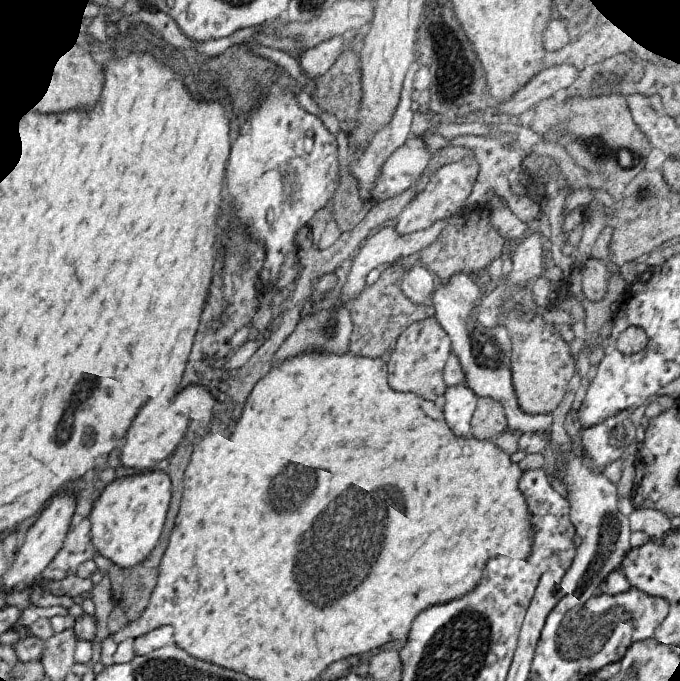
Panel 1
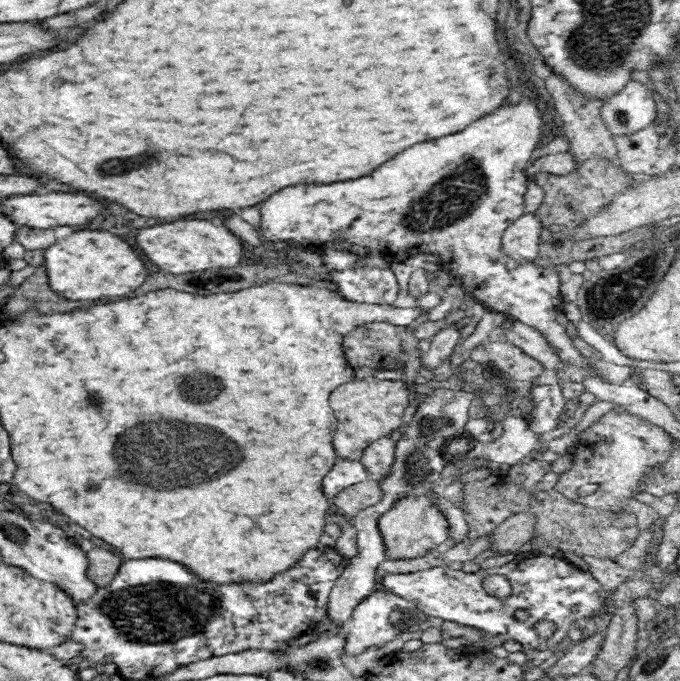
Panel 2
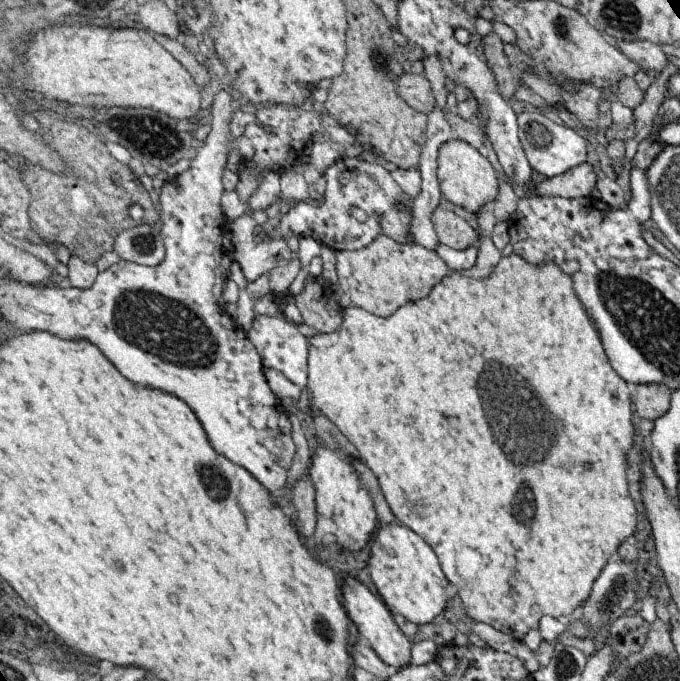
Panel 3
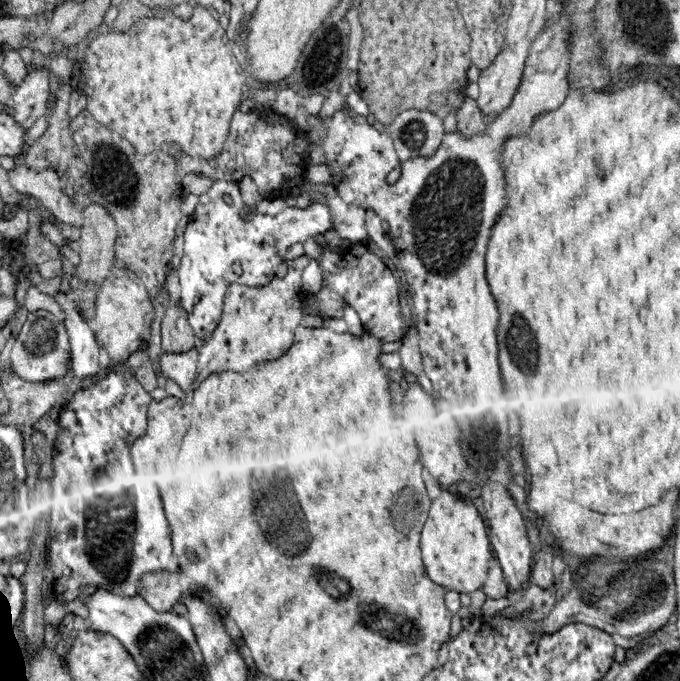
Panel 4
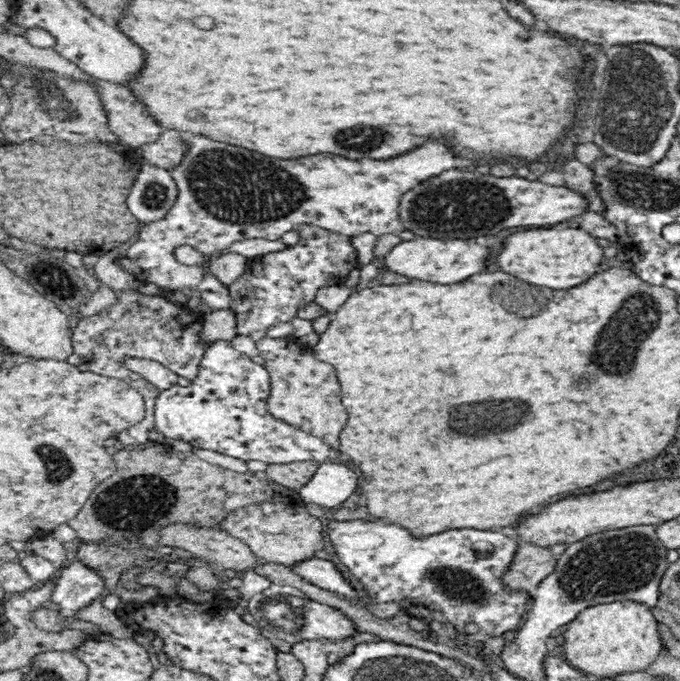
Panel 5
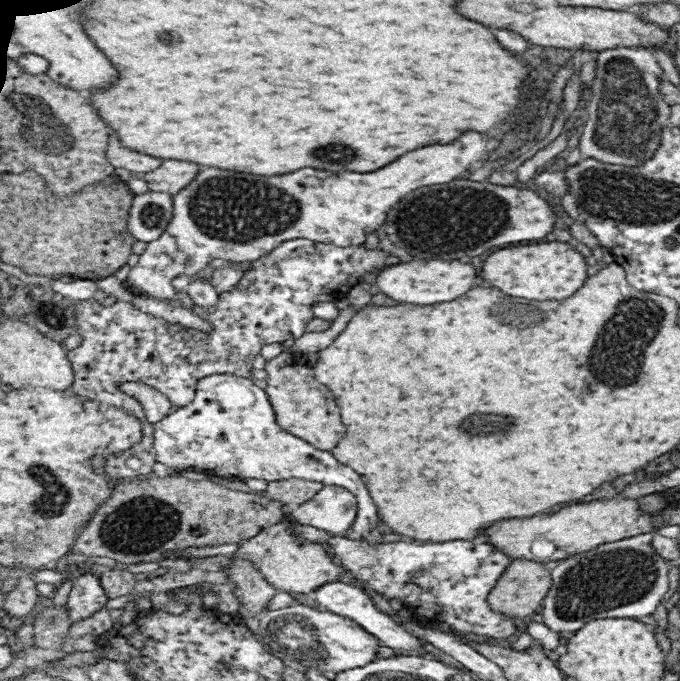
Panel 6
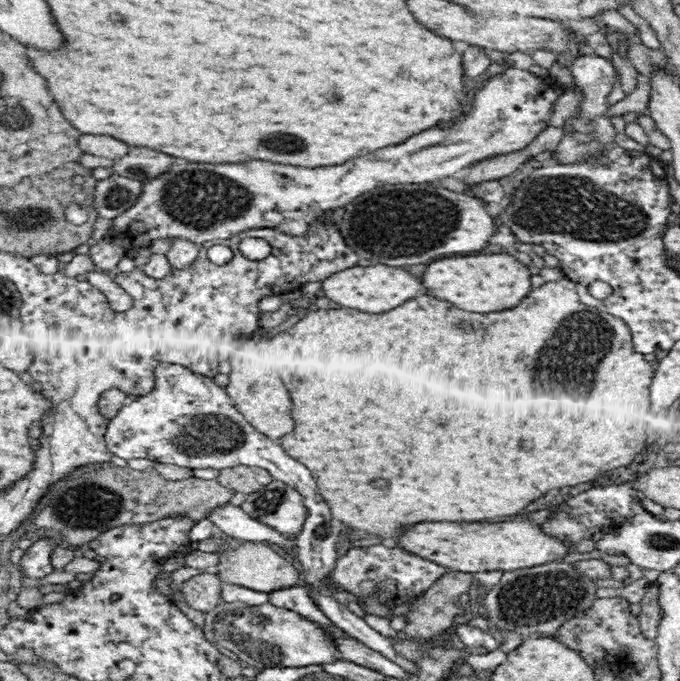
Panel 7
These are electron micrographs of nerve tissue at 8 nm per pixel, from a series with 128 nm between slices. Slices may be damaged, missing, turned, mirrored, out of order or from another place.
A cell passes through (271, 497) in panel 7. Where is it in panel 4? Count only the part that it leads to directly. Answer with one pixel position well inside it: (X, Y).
(180, 369)

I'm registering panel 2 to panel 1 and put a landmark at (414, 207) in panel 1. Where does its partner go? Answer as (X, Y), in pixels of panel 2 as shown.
(491, 322)

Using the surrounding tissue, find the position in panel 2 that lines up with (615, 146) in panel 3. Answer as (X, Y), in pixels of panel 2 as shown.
(345, 678)

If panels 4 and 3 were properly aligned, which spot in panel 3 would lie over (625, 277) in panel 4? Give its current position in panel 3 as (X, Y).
(84, 496)

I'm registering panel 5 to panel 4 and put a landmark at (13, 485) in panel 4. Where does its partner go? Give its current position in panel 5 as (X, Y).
(415, 665)

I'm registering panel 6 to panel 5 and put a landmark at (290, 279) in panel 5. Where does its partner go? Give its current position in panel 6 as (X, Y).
(289, 299)

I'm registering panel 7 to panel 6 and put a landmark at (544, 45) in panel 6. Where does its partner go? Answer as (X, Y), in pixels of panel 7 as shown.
(515, 57)

